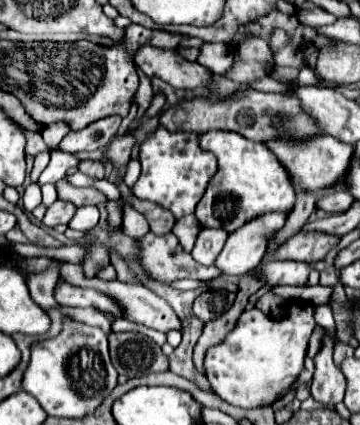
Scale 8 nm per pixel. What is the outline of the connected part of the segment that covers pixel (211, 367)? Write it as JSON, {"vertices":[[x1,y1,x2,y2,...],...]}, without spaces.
{"vertices":[[292,303,288,317,278,321,272,321,258,309,244,311,224,343,210,347,206,353,204,365,212,391,226,403,242,409,254,409,274,401,276,395,288,389,300,375,312,329,314,305]]}

